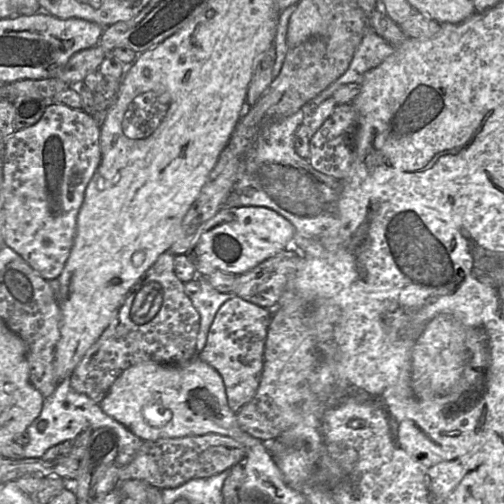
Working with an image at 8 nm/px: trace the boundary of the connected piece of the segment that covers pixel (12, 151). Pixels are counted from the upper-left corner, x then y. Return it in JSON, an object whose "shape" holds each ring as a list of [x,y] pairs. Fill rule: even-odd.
{"shape":[[[48,105],[34,125],[15,131],[5,140],[3,164],[4,244],[20,255],[44,279],[58,278],[74,244],[77,217],[88,183],[101,162],[100,126],[82,109]]]}

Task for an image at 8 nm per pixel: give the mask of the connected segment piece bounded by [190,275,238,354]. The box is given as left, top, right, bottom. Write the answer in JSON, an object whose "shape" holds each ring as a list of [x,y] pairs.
{"shape":[[[197,275],[200,283],[199,292],[191,298],[192,304],[200,315],[200,329],[197,336],[197,354],[205,347],[210,327],[219,308],[229,299],[238,297],[234,293],[220,293],[203,275]]]}

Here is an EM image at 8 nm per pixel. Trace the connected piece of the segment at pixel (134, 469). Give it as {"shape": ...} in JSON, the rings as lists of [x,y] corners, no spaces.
{"shape":[[[215,433],[143,441],[134,459],[125,466],[119,466],[118,479],[142,480],[158,489],[176,488],[189,480],[209,477],[243,463],[245,456],[242,444]]]}

